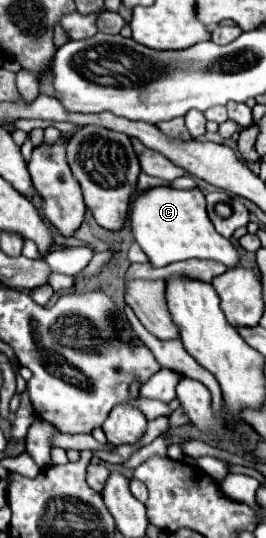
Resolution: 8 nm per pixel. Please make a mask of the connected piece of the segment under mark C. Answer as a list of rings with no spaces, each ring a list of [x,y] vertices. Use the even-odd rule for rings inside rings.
[[[171,185],[153,187],[139,193],[129,207],[129,223],[133,239],[145,251],[155,267],[165,267],[187,259],[213,259],[229,269],[239,261],[239,255],[229,239],[219,235],[205,211],[205,195],[195,189],[175,189]]]

